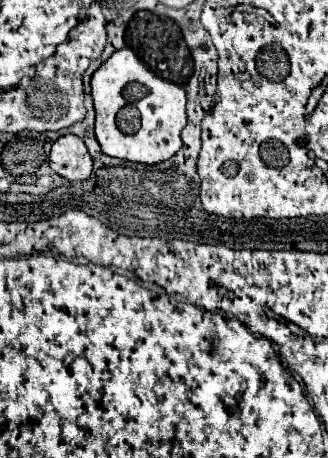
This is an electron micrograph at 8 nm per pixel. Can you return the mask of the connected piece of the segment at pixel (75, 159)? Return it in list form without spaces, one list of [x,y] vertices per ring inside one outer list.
[[[73,134],[61,136],[59,140],[53,142],[49,162],[53,172],[67,180],[87,180],[93,170],[91,156],[83,140]]]

